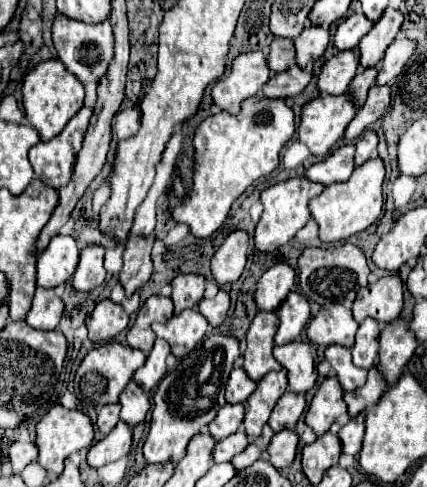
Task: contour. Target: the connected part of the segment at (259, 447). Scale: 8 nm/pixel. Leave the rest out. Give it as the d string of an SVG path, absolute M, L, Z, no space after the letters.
M264 425L262 435L256 437L256 439L252 439L252 441L248 443L248 447L246 447L240 455L236 455L236 459L232 459L234 469L240 471L240 469L246 469L248 465L252 465L252 463L268 449L268 443L272 441L272 435L274 435L274 431L272 431L268 425Z

